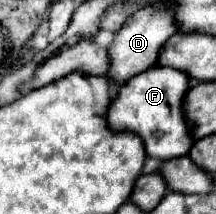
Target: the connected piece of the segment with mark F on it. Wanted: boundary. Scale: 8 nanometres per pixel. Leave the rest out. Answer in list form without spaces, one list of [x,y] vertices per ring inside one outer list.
[[[155,65],[143,71],[141,75],[135,75],[115,91],[107,111],[107,125],[115,133],[131,131],[139,135],[147,155],[153,159],[167,161],[173,157],[187,155],[193,145],[193,137],[189,133],[181,109],[187,89],[189,89],[189,77],[185,73],[175,71],[171,67]]]

